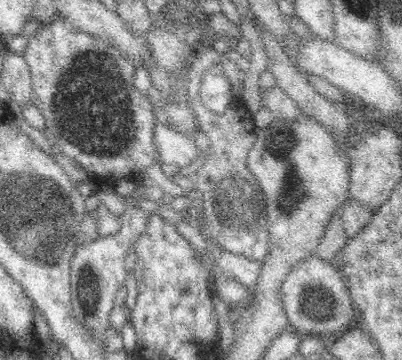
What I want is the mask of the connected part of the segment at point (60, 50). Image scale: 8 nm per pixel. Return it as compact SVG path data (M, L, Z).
M56 18L47 26L40 25L29 37L26 49L20 54L32 79L30 103L41 114L44 130L55 136L55 146L60 149L64 161L74 162L80 168L94 172L96 178L104 177L112 186L118 183L134 183L140 169L156 163L153 142L156 124L150 112L150 102L134 88L135 65L117 48L98 35L77 29L66 22L66 19Z

